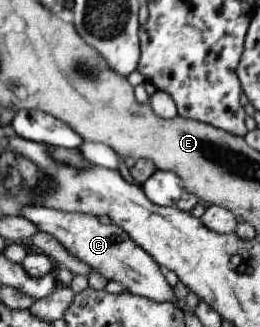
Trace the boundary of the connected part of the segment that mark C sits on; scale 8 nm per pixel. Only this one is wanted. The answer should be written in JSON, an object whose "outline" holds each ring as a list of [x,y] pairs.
{"outline":[[[40,205],[21,207],[19,216],[33,223],[39,232],[53,237],[71,257],[91,267],[91,271],[99,273],[107,282],[113,280],[121,283],[124,291],[131,295],[157,303],[167,301],[182,307],[183,301],[173,301],[173,286],[165,281],[160,267],[151,259],[150,254],[137,247],[129,235],[116,225],[102,225],[93,215],[63,213]]]}

